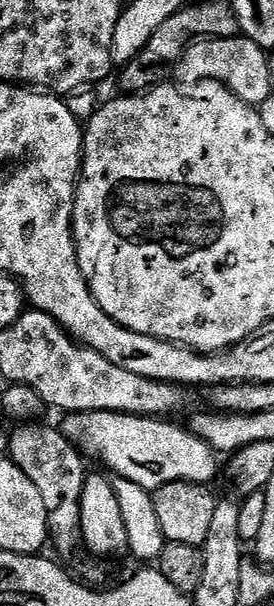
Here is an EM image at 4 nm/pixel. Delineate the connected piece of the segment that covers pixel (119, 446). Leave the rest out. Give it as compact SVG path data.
M83 411L66 414L62 419L65 420L59 423L60 431L74 446L86 456L101 459L106 472L114 471L116 478L143 485L150 493L168 483L209 485L217 475L215 452L192 431L164 423L164 418L124 415L118 411Z

